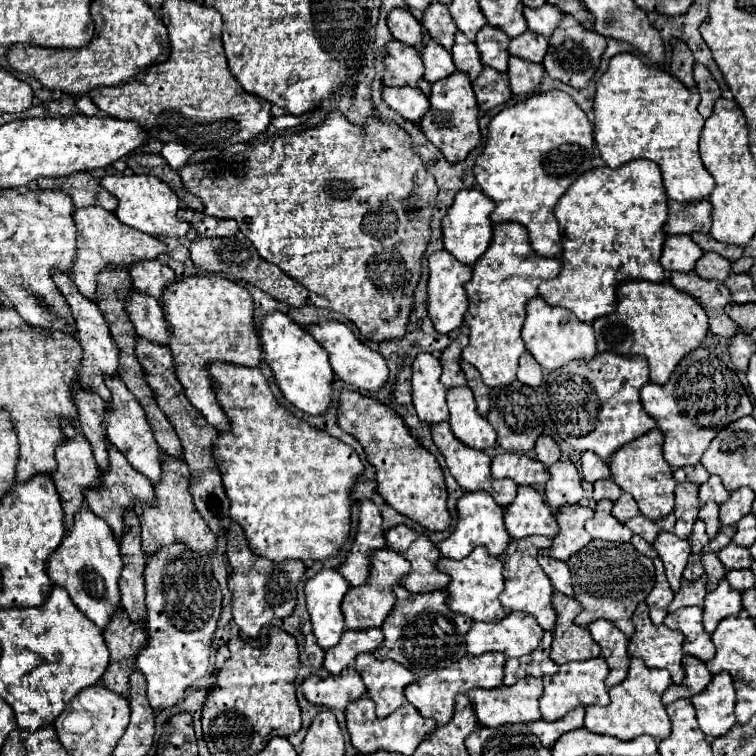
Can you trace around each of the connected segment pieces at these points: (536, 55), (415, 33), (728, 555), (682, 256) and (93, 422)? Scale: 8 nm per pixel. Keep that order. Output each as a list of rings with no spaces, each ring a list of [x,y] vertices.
[[[526,31],[520,37],[510,39],[510,45],[508,45],[510,55],[532,61],[532,63],[542,63],[546,49],[548,49],[548,41],[534,31]]]
[[[394,9],[388,17],[388,27],[394,35],[394,39],[412,45],[412,47],[420,47],[422,45],[422,23],[408,11],[404,9]]]
[[[730,543],[726,545],[720,553],[718,553],[722,565],[726,567],[726,571],[732,571],[732,569],[748,569],[752,565],[752,557],[750,557],[750,551],[746,547],[740,547],[736,543]]]
[[[688,235],[666,237],[662,257],[660,257],[660,265],[666,271],[688,273],[688,271],[694,271],[696,261],[702,255],[704,255],[704,251],[700,251],[700,247],[696,247],[696,243],[692,243],[692,239]]]
[[[80,385],[74,389],[74,401],[80,411],[80,431],[90,441],[94,459],[102,473],[108,471],[108,437],[104,431],[104,419],[106,419],[106,403],[94,395],[84,391]]]

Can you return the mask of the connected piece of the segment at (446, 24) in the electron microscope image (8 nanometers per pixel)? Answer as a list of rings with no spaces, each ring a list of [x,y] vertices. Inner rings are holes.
[[[434,1],[428,7],[428,11],[422,15],[422,23],[436,43],[440,43],[448,51],[452,51],[452,43],[454,43],[454,35],[456,35],[458,27],[456,27],[456,23],[452,23],[452,15],[446,5],[442,5],[440,1]]]

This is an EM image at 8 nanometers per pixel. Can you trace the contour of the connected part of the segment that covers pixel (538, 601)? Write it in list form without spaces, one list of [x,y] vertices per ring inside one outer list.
[[[524,537],[524,539],[512,541],[508,545],[508,551],[502,555],[506,587],[500,593],[500,603],[504,605],[506,611],[530,613],[532,617],[536,617],[536,621],[540,623],[540,627],[544,631],[552,631],[554,623],[556,623],[556,611],[554,611],[552,601],[550,601],[554,587],[552,587],[550,579],[544,575],[544,571],[540,571],[536,557],[538,557],[540,549],[550,547],[550,545],[552,545],[552,541],[548,537]]]

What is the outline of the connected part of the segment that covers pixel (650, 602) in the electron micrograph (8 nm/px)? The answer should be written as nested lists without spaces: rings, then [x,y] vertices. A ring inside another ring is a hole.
[[[656,557],[654,559],[654,567],[656,567],[656,585],[654,585],[654,589],[650,591],[650,595],[646,597],[646,605],[648,605],[648,609],[650,609],[650,619],[652,619],[652,623],[656,623],[656,625],[660,625],[662,621],[664,621],[664,617],[666,617],[666,609],[668,609],[668,605],[672,603],[672,589],[670,589],[670,585],[668,585],[668,581],[666,581],[666,573],[664,573],[664,565],[662,565],[662,561]]]

